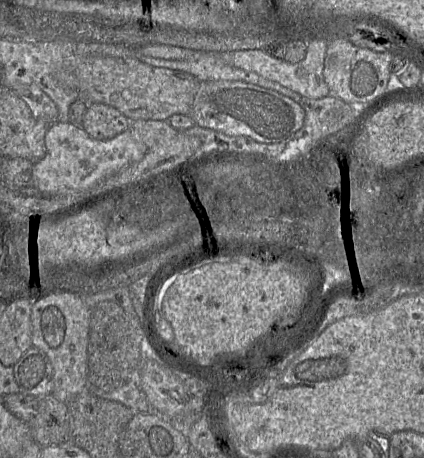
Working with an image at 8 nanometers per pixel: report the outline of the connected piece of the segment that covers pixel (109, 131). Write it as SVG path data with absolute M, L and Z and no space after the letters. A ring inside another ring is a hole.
M92 103L87 108L81 126L94 139L108 140L126 131L131 120L116 108L103 103Z

